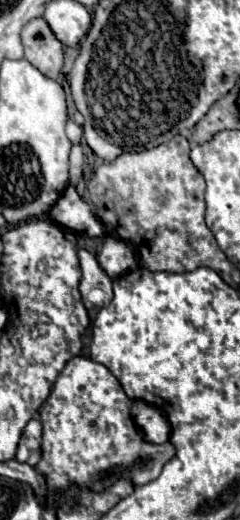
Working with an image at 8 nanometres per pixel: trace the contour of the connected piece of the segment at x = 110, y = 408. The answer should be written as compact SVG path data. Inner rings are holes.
M74 356L66 362L52 392L40 412L44 426L42 458L36 470L48 478L50 488L64 490L70 482L102 490L120 478L130 478L136 486L160 476L160 462L174 456L174 446L144 442L130 416L130 398L124 394L114 374L92 358Z

